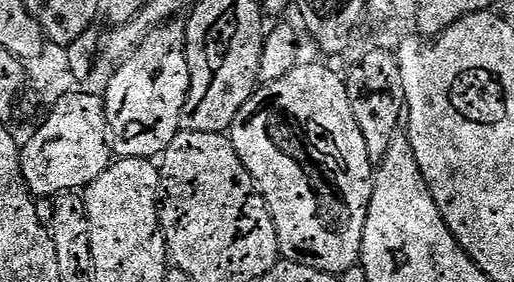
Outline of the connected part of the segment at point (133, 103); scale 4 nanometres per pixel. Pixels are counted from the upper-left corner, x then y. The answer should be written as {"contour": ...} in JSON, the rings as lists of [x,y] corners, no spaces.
{"contour":[[[176,19],[166,21],[165,24],[157,26],[147,38],[137,47],[137,51],[132,53],[126,61],[118,66],[119,69],[107,81],[107,93],[102,94],[103,106],[105,107],[105,115],[107,116],[107,132],[111,139],[111,152],[116,158],[124,157],[146,157],[148,159],[158,158],[169,147],[169,143],[173,143],[173,139],[179,132],[179,120],[181,119],[181,111],[185,107],[185,99],[189,95],[189,63],[187,62],[187,26],[182,20]]]}

